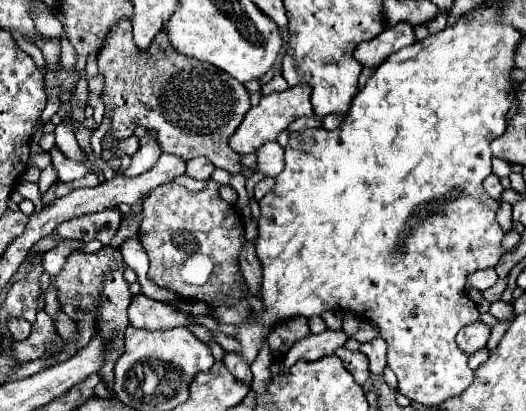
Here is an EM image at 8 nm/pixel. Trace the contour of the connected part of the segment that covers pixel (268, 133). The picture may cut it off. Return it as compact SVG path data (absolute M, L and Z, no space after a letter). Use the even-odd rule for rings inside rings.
M295 86L295 88L287 88L285 92L273 92L269 96L263 96L261 102L247 112L241 126L229 138L229 146L239 154L257 152L257 148L261 148L261 144L275 142L279 132L287 130L287 126L301 116L309 116L309 118L315 116L313 106L311 106L311 88L309 86Z

